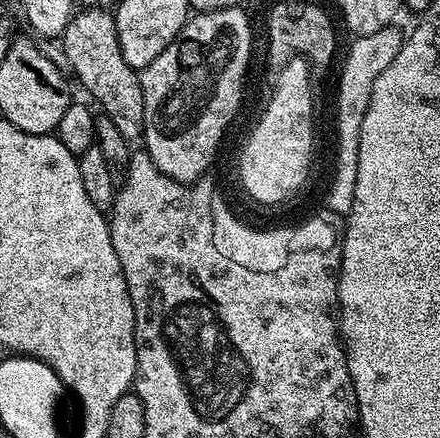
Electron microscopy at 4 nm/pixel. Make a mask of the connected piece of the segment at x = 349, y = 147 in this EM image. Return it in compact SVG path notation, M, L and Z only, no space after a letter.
M397 25L387 26L373 37L364 38L358 45L354 46L353 54L350 54L349 66L346 66L345 78L342 78L341 104L342 104L342 153L341 165L338 166L338 182L334 182L334 194L330 194L330 202L334 202L336 210L350 210L352 200L356 192L356 164L358 163L358 153L360 152L360 123L364 121L364 112L368 112L368 100L372 100L372 84L376 84L376 76L396 60L396 52L400 52L404 41L403 31L397 30Z

